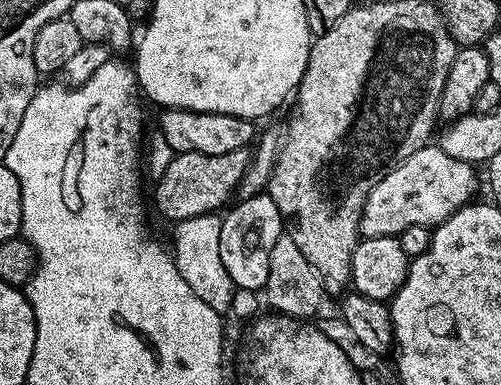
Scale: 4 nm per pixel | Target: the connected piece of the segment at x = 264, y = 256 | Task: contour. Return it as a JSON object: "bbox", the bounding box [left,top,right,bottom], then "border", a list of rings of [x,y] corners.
{"bbox":[219,194,282,293],"border":[[[267,194],[238,199],[221,216],[219,258],[223,258],[223,270],[231,274],[234,289],[246,288],[255,293],[264,289],[267,274],[271,270],[271,250],[282,234],[279,206],[275,206],[275,202]]]}

